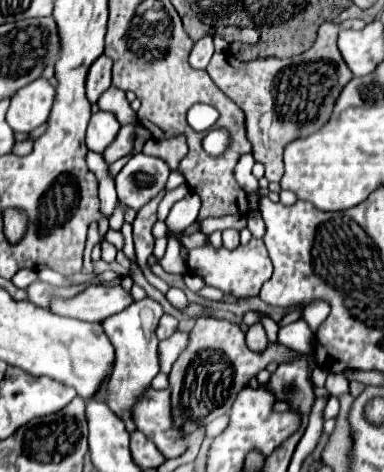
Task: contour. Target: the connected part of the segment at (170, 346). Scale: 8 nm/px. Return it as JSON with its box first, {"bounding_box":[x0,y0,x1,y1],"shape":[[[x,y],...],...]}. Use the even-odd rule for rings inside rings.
{"bounding_box":[159,332,189,374],"shape":[[[175,332],[171,338],[159,342],[159,360],[161,360],[161,372],[163,374],[169,374],[171,372],[171,364],[175,362],[177,354],[181,354],[183,346],[187,346],[187,338],[189,334],[187,332]]]}

